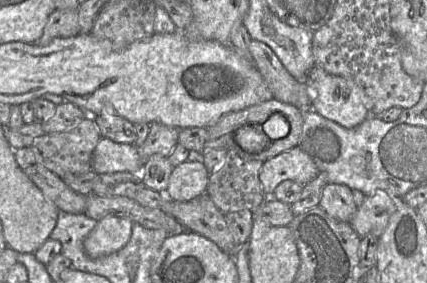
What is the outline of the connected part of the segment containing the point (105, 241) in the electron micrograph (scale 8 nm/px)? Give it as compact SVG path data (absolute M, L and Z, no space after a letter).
M106 216L84 239L86 254L97 259L121 250L130 240L133 222L124 217Z

